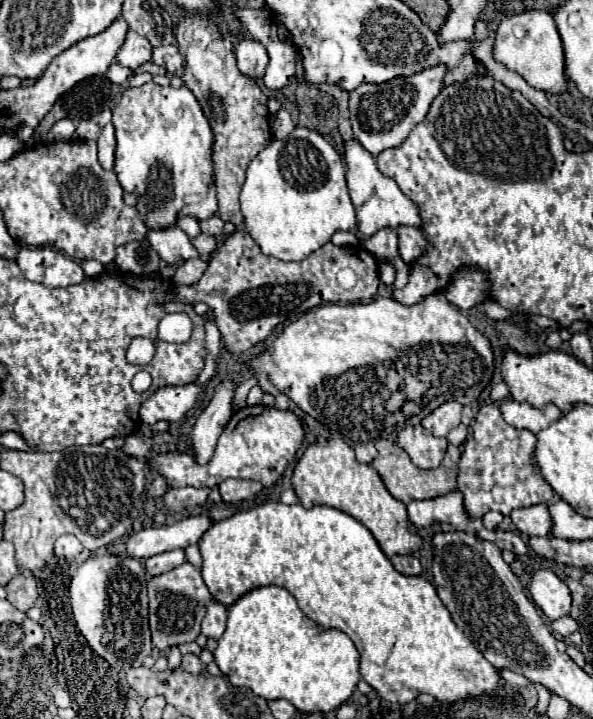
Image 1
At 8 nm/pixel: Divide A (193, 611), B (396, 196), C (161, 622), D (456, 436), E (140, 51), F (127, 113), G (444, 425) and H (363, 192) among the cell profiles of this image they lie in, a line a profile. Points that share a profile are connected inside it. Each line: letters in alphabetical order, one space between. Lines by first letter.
A C
B H
D
E
F
G

